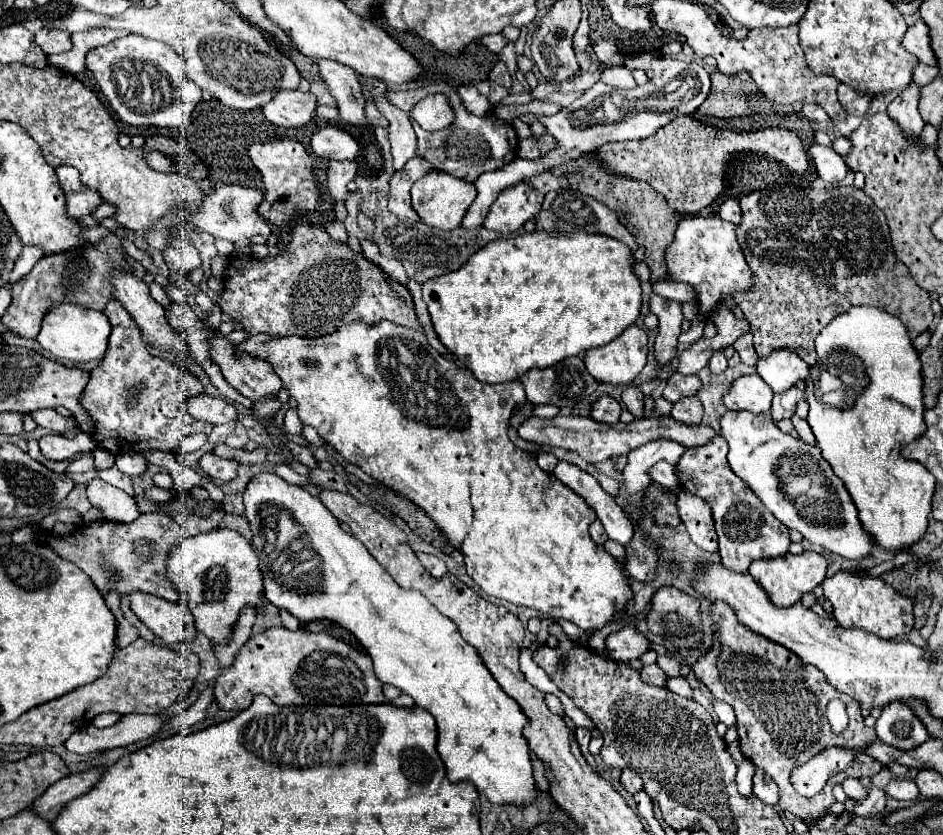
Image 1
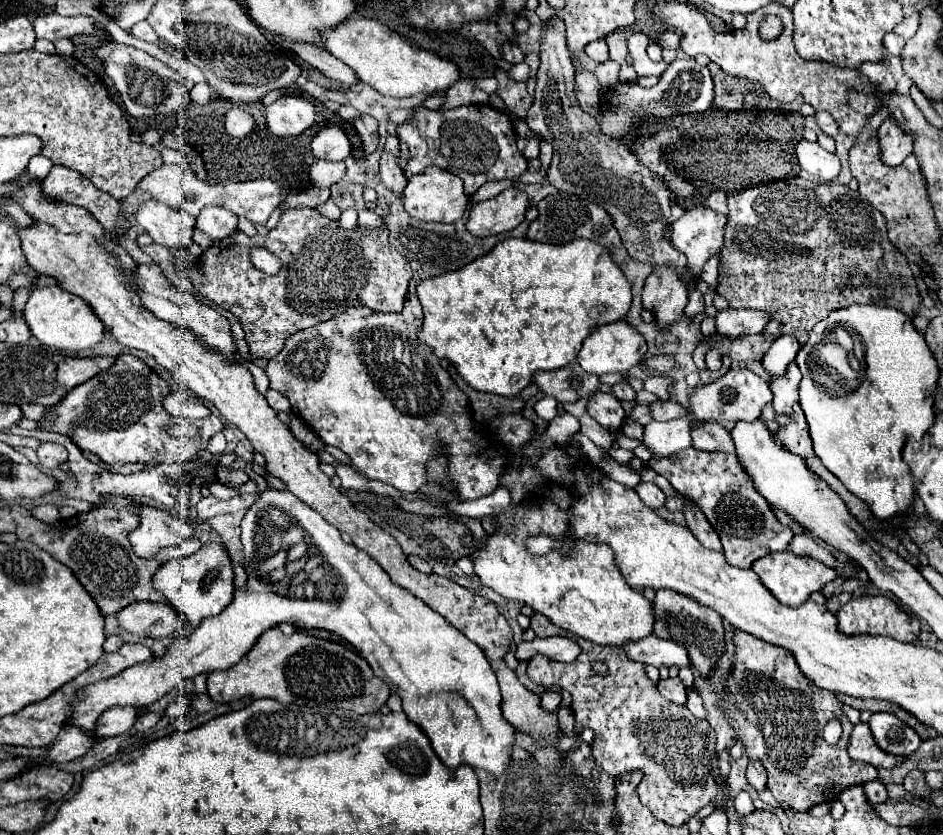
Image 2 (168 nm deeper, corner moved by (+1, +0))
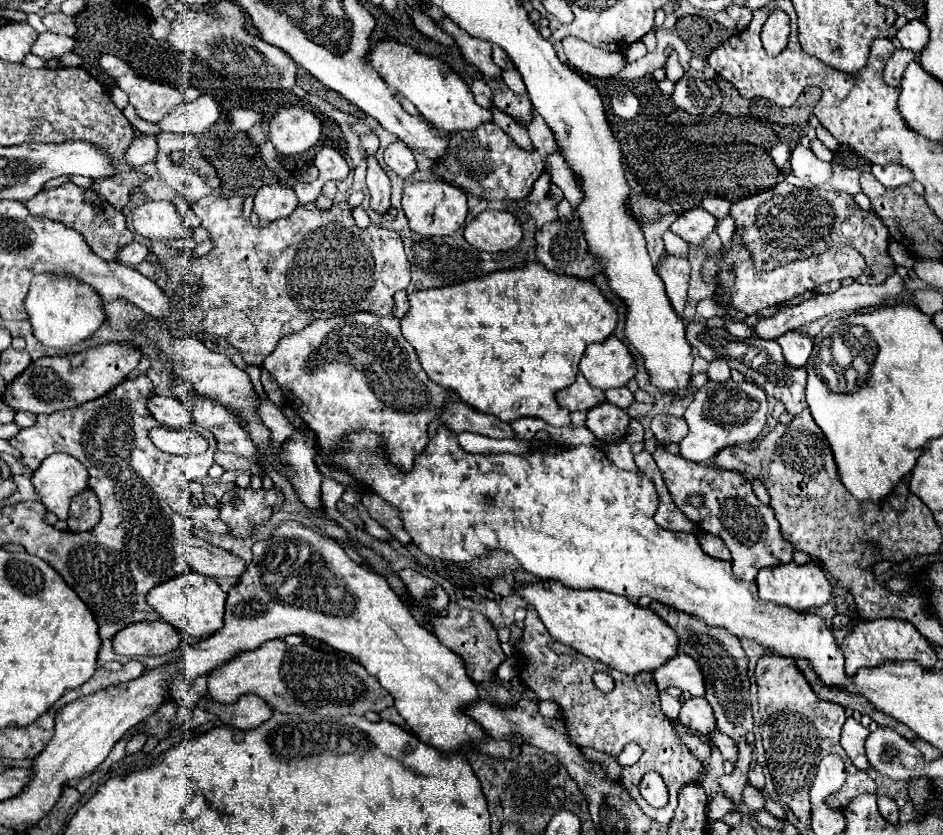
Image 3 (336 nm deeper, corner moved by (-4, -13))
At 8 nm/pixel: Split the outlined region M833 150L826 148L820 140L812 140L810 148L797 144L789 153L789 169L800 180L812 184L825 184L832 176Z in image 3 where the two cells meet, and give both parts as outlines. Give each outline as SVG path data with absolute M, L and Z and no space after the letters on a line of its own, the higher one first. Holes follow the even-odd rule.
M812 140L810 142L810 150L814 152L815 156L818 157L819 160L822 160L824 162L831 163L834 158L833 150L829 150L829 148L826 148L820 140Z
M797 144L789 153L789 169L800 180L808 180L812 184L825 184L832 176L832 164L819 160L814 152Z

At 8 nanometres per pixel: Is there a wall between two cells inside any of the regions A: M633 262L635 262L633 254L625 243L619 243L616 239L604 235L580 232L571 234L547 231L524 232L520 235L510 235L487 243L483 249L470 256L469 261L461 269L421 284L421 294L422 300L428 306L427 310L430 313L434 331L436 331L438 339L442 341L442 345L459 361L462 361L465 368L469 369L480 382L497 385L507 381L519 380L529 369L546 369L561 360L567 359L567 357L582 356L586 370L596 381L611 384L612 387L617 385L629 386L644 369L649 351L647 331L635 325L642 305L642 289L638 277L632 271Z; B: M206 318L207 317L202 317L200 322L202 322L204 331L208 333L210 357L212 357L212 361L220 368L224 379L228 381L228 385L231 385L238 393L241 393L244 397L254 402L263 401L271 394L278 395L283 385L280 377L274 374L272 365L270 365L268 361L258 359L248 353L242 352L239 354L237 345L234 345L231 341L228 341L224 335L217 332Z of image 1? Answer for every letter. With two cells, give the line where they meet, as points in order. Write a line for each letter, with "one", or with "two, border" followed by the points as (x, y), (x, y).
A: two, border (634, 324), (632, 323), (624, 328), (605, 344), (589, 348), (581, 355)
B: one

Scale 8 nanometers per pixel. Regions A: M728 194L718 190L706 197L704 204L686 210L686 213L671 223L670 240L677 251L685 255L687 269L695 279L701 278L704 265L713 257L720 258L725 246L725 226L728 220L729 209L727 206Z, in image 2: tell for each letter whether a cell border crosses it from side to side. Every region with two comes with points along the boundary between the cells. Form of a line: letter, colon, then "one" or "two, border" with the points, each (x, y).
A: two, border (704, 204), (716, 211), (727, 216)

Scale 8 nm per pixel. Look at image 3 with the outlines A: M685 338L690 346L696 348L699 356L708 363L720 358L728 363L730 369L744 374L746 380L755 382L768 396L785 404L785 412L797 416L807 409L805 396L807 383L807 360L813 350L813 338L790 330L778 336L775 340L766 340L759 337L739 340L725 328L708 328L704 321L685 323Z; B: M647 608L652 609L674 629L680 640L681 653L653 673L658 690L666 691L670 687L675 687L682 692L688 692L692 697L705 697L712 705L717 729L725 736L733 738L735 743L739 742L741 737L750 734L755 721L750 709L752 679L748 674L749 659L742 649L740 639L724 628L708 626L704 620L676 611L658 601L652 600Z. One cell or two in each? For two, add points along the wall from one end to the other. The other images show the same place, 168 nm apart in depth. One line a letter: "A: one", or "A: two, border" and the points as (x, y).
A: two, border (774, 341), (779, 345), (783, 358), (788, 364), (794, 367), (805, 366)
B: two, border (681, 653), (687, 653), (701, 669), (704, 678), (705, 696)

